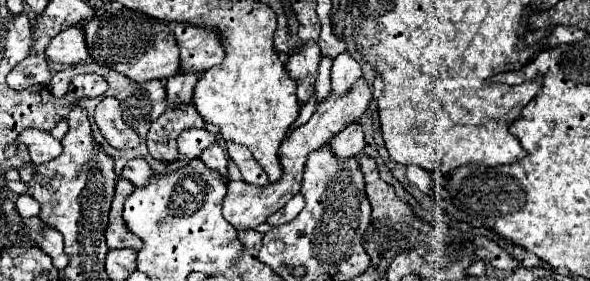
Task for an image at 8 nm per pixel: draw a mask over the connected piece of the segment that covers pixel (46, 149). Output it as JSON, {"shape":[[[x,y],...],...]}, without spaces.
{"shape":[[[38,128],[22,130],[16,138],[16,144],[24,144],[28,148],[28,154],[36,166],[42,162],[54,160],[62,152],[62,144],[54,140],[50,132],[44,132]]]}

